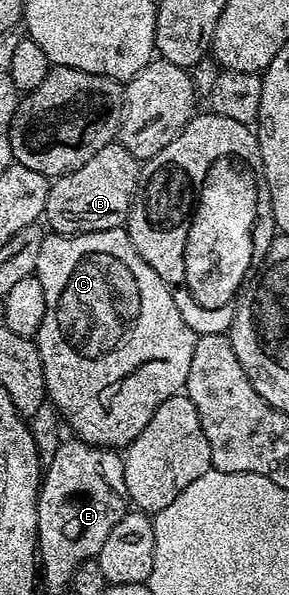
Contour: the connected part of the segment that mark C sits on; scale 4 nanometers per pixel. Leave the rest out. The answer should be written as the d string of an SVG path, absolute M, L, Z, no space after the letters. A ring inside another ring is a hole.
M123 227L79 233L75 237L48 232L37 255L34 276L39 278L47 303L45 319L41 319L41 327L33 340L39 346L50 404L59 410L66 428L72 429L75 432L72 434L86 445L100 445L103 449L113 450L130 445L137 435L141 435L141 431L145 431L145 423L153 419L153 411L157 411L165 399L176 396L186 386L193 363L197 335L188 327L185 319L181 319L181 311L177 311L177 303L173 303L170 287L161 279L161 275L157 275L157 271L153 271L153 267L149 267L149 263L145 263L145 259L141 259L137 247L133 247L131 236ZM161 359L167 359L167 373L159 373L157 367L157 381L153 381L153 403L103 403L103 393L111 395L113 403L129 377Z

